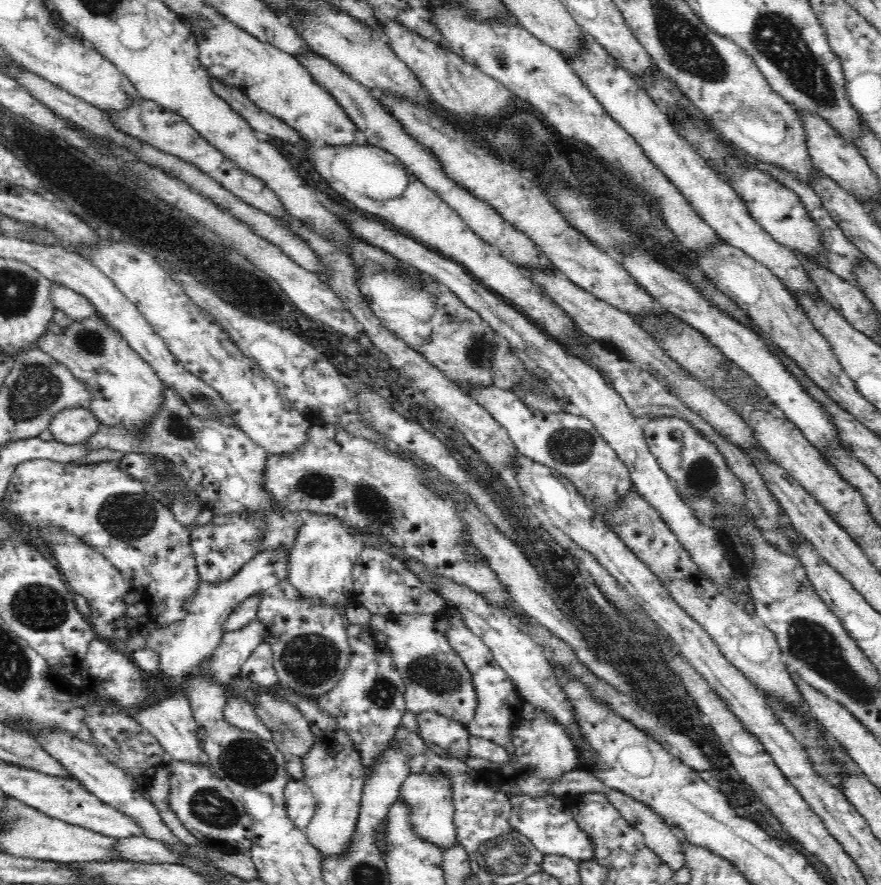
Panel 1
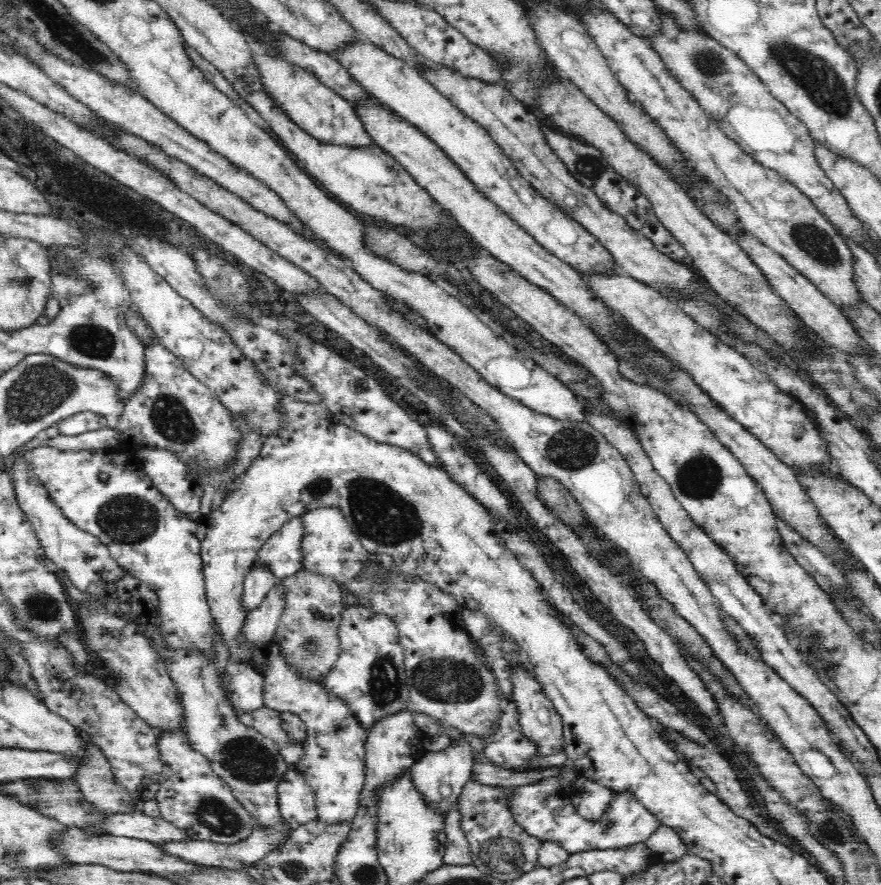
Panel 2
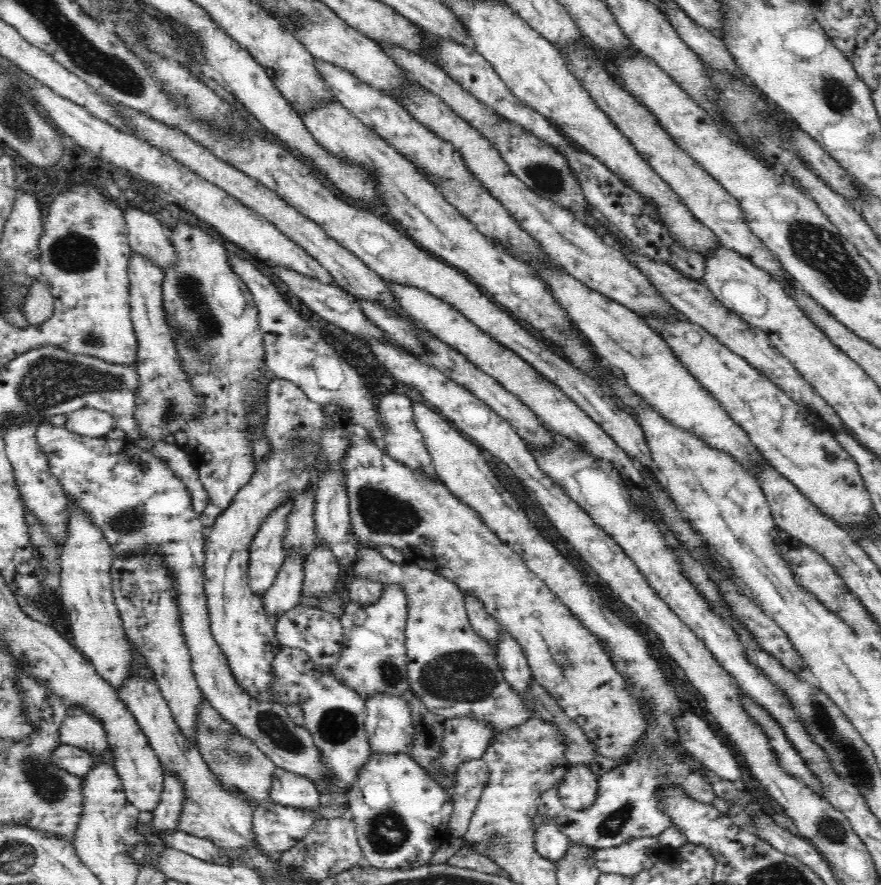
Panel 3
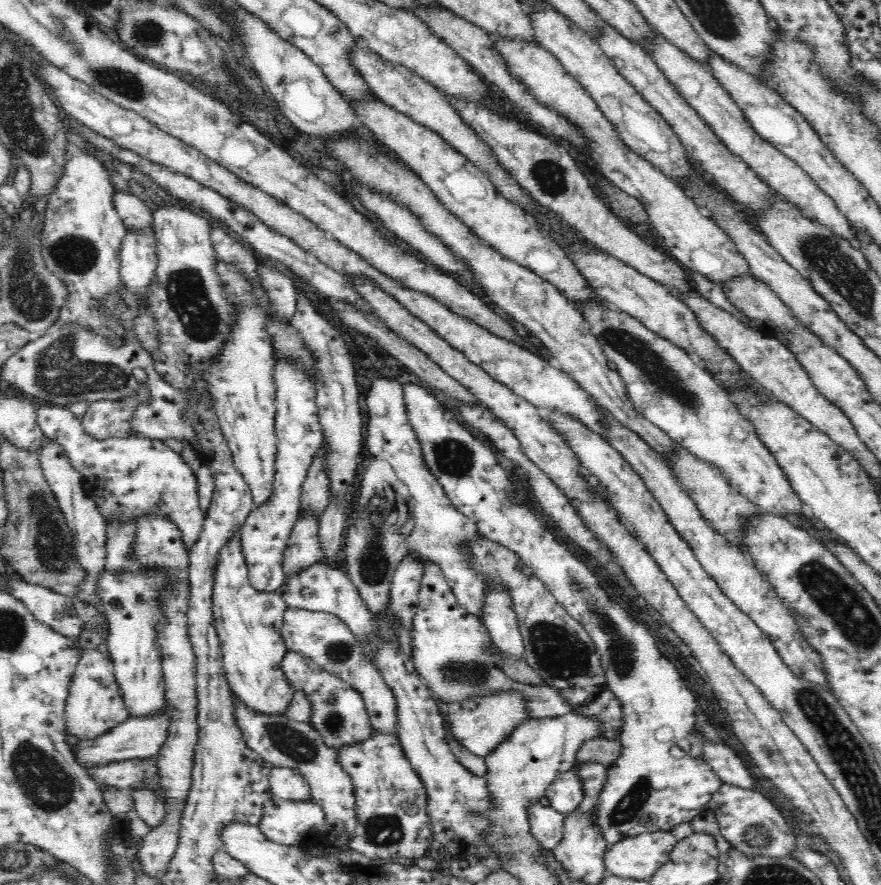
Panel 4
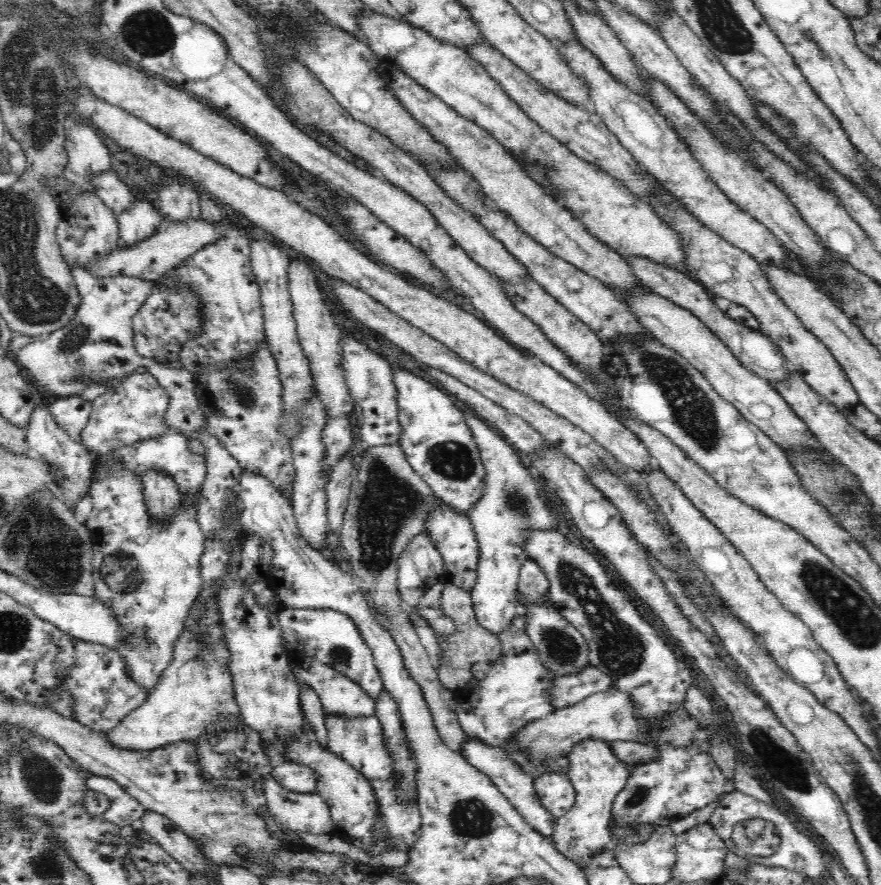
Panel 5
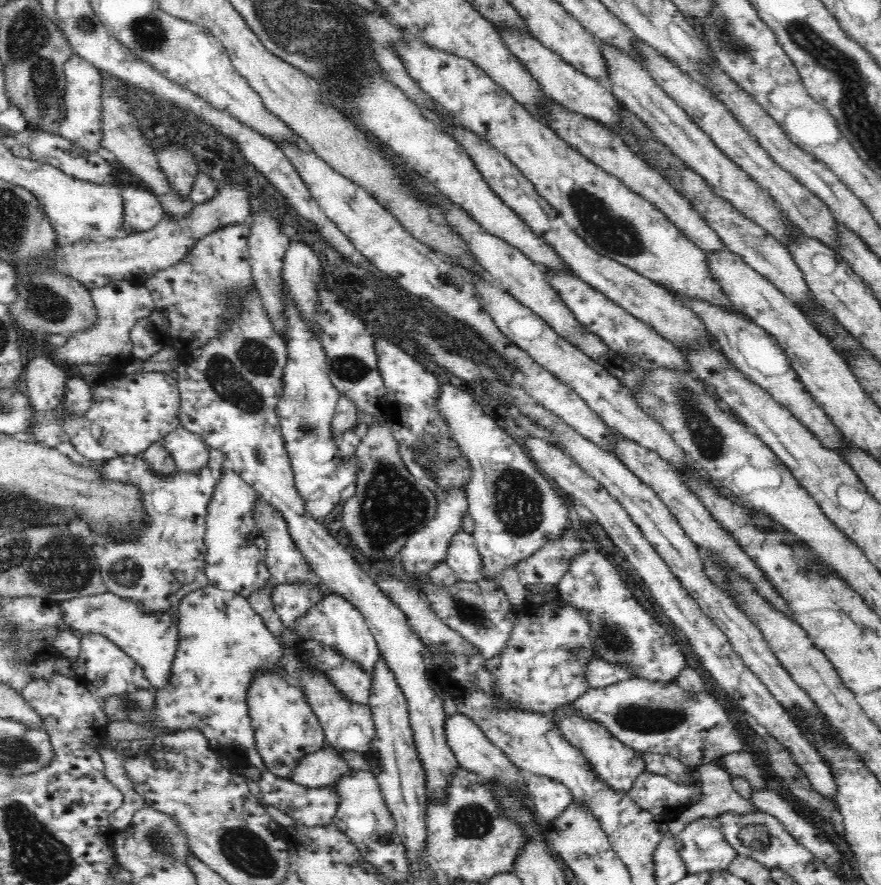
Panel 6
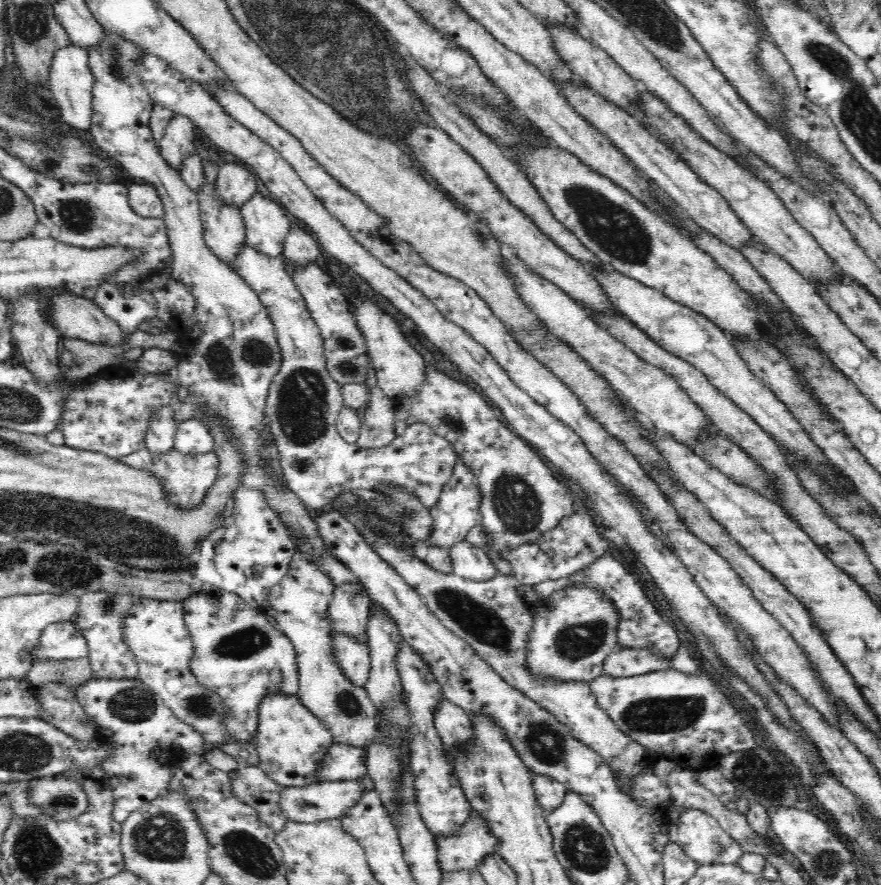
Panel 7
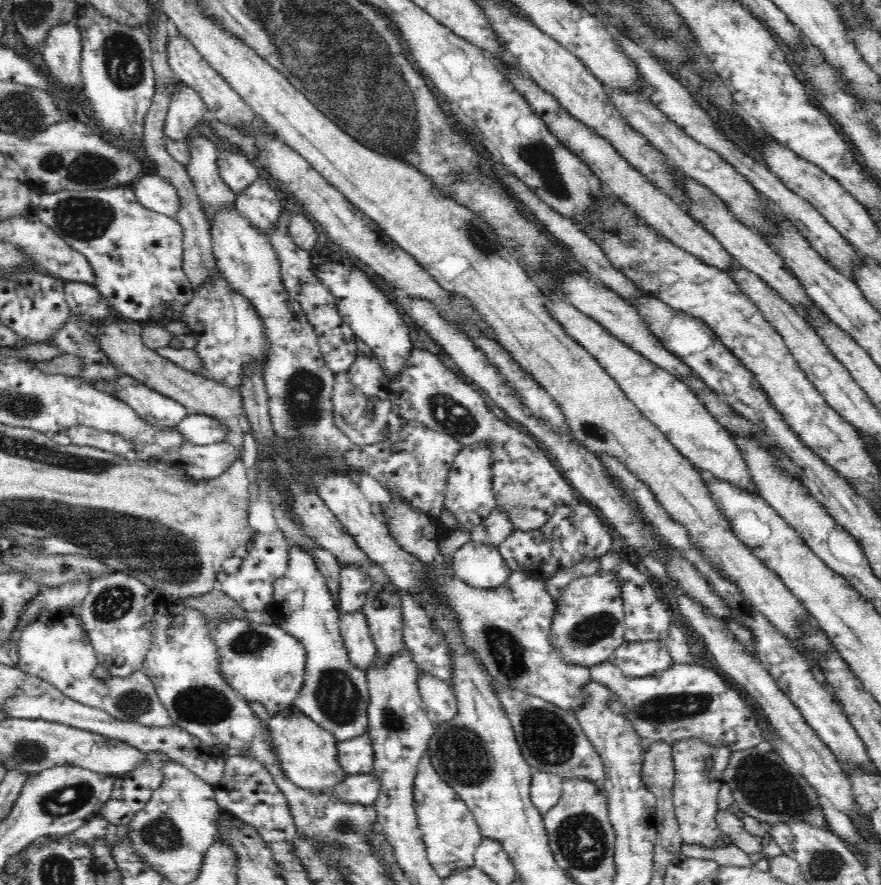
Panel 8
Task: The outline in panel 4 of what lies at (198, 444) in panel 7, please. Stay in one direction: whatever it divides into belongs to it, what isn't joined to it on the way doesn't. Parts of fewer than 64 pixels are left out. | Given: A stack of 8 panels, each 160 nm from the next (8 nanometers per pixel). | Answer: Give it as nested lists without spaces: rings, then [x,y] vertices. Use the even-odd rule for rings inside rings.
[[[39,404],[37,410],[37,422],[52,442],[57,442],[64,447],[65,453],[72,466],[82,474],[83,485],[88,496],[95,501],[103,516],[121,512],[123,518],[133,516],[140,519],[144,512],[163,514],[172,519],[178,525],[185,547],[190,550],[203,528],[205,514],[199,505],[198,481],[195,470],[179,452],[172,450],[164,439],[152,439],[134,435],[128,438],[109,438],[103,441],[96,440],[86,434],[81,424],[82,416],[76,416],[70,412],[68,405]]]

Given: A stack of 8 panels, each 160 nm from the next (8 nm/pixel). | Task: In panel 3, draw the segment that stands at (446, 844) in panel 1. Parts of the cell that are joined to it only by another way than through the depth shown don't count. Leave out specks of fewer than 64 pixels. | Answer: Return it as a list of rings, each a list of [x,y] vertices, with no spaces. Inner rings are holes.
[[[475,716],[448,718],[443,723],[444,754],[440,755],[438,763],[446,773],[452,771],[455,774],[459,763],[483,759],[496,734],[495,728],[487,720]]]

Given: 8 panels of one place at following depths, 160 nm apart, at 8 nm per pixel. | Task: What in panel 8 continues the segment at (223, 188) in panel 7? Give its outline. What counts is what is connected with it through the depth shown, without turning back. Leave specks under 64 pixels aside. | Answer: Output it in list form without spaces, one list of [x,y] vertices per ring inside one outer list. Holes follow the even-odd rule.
[[[218,150],[217,165],[223,181],[235,193],[248,188],[258,178],[257,165],[239,150]]]

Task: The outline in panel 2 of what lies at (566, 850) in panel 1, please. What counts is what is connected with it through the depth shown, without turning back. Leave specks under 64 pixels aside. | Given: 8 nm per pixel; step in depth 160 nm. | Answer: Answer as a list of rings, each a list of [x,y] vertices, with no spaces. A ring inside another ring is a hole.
[[[566,759],[558,774],[548,776],[538,783],[518,787],[511,797],[511,814],[516,823],[528,834],[540,840],[553,840],[570,854],[586,852],[587,850],[606,850],[626,847],[636,843],[646,843],[651,834],[662,824],[650,810],[640,804],[636,797],[625,791],[614,793],[604,815],[596,820],[580,817],[573,808],[571,798],[567,798],[568,786],[578,776],[574,761]]]

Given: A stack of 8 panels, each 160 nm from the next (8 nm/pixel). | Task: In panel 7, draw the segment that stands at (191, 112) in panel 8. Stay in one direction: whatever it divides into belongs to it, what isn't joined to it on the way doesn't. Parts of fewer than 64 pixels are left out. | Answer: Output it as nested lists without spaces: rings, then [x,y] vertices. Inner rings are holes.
[[[174,113],[168,123],[166,132],[159,142],[159,151],[167,164],[177,170],[182,166],[186,154],[194,149],[195,124],[183,114]]]

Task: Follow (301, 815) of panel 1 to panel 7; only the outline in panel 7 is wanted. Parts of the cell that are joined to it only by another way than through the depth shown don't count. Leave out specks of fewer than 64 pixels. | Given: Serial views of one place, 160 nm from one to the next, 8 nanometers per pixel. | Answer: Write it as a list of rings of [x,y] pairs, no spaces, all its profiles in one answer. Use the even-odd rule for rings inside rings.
[[[334,743],[318,772],[318,781],[352,781],[368,775],[367,748]]]

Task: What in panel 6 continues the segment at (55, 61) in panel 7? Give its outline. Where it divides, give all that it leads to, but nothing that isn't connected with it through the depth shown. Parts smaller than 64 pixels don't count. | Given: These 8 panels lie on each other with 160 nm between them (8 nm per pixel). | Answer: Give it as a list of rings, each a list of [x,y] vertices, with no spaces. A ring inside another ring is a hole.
[[[73,54],[62,66],[65,76],[64,96],[62,102],[66,110],[66,116],[59,123],[58,134],[71,140],[84,152],[102,152],[100,146],[102,99],[101,99],[101,74],[100,70],[92,66],[85,58]]]

